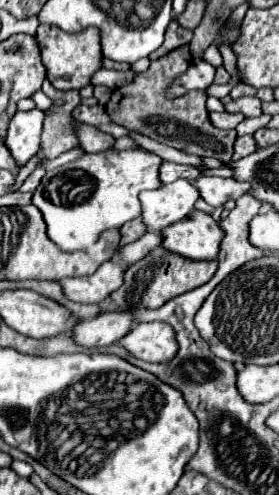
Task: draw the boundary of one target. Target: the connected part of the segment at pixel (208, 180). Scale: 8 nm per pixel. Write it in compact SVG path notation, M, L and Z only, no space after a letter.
M200 175L192 185L200 191L200 197L212 205L220 207L232 197L246 195L250 191L248 183L240 183L236 179L224 179L224 177L214 177L214 175Z

